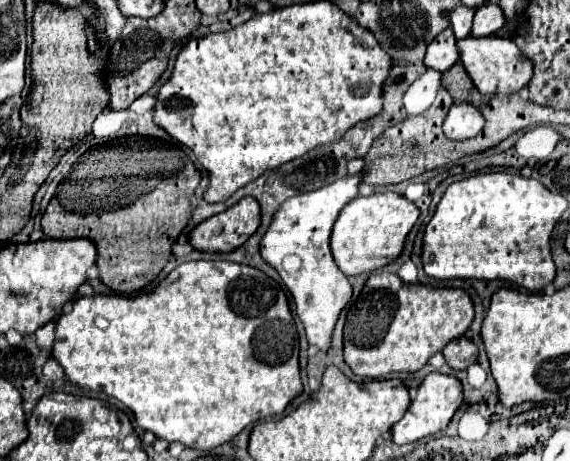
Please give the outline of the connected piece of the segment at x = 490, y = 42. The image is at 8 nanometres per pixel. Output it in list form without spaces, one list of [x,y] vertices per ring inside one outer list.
[[[466,37],[456,45],[460,49],[460,61],[482,95],[514,95],[520,93],[532,79],[532,61],[522,55],[510,37]]]

